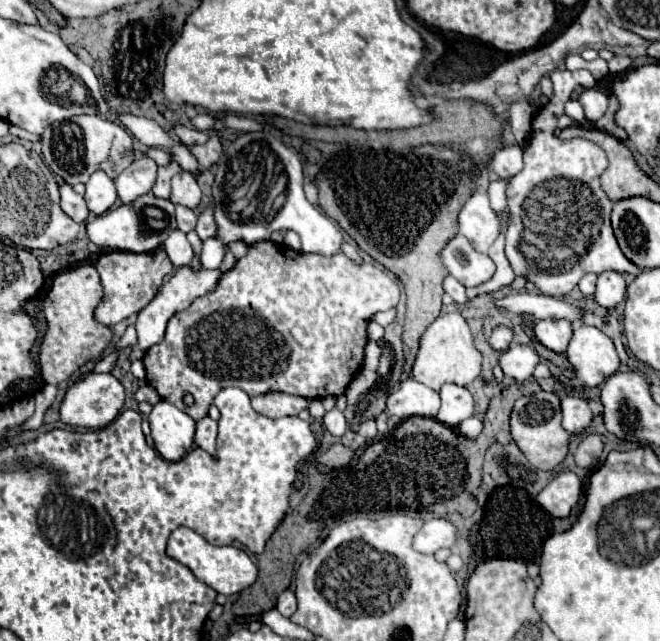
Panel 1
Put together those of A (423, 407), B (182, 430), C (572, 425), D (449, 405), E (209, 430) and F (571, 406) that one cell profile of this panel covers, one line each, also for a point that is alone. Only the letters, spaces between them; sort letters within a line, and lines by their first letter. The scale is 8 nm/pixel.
A
B
C F
D
E

